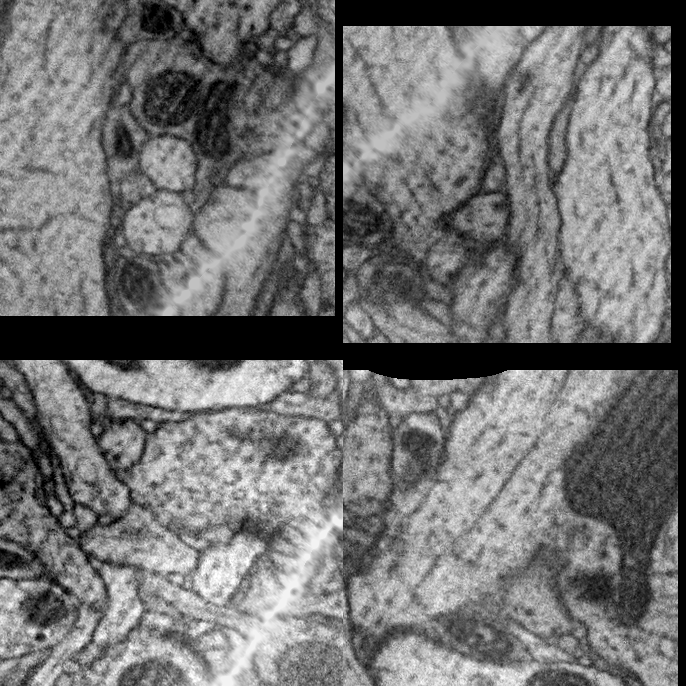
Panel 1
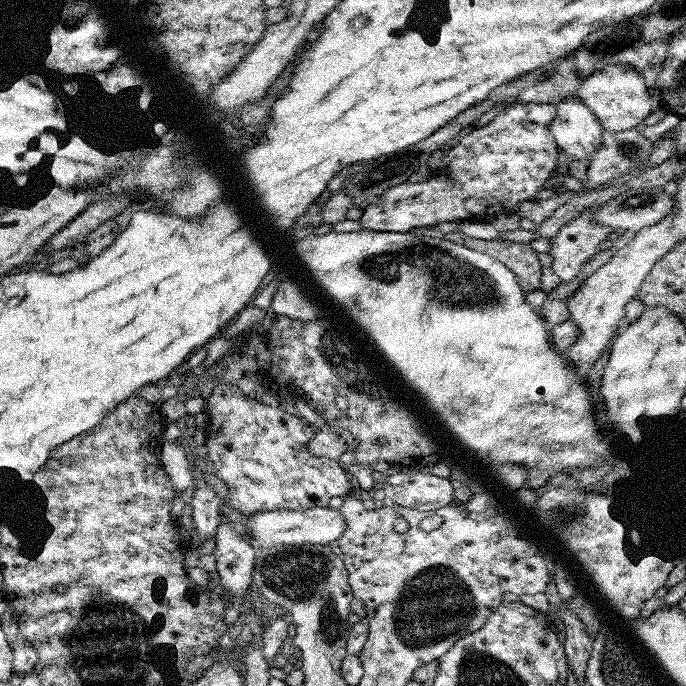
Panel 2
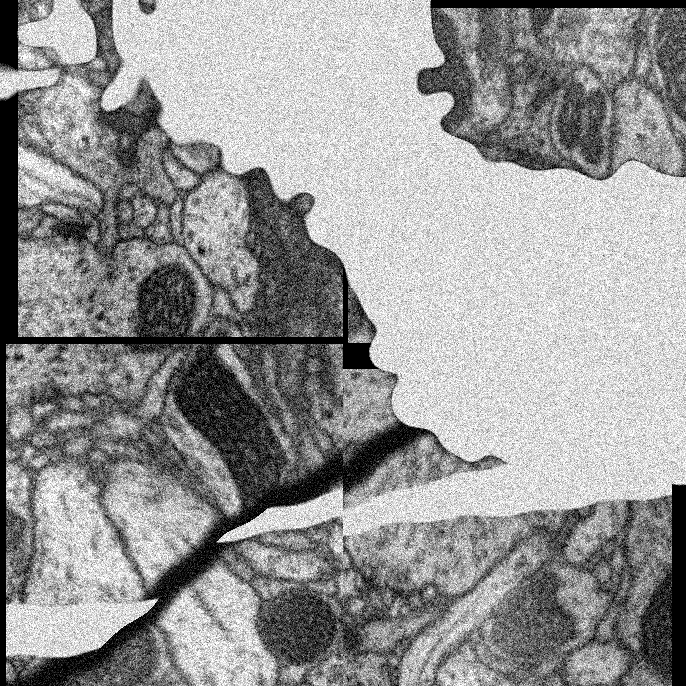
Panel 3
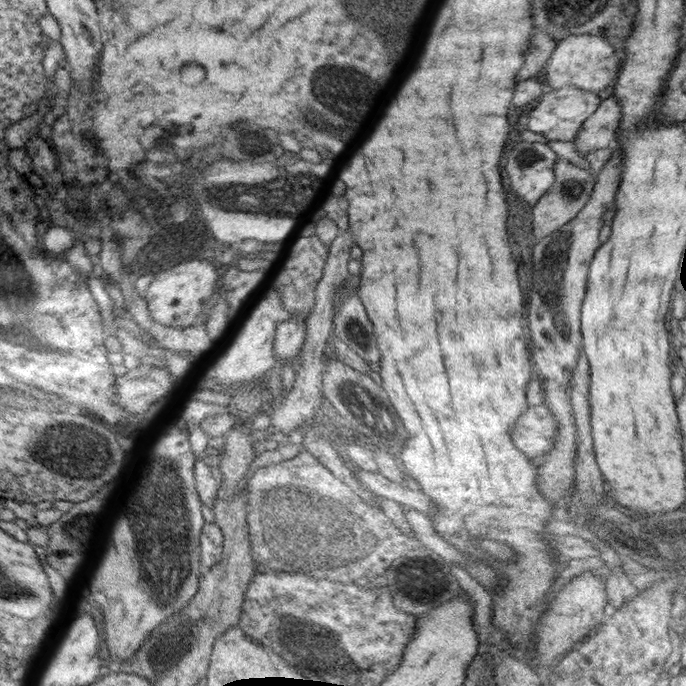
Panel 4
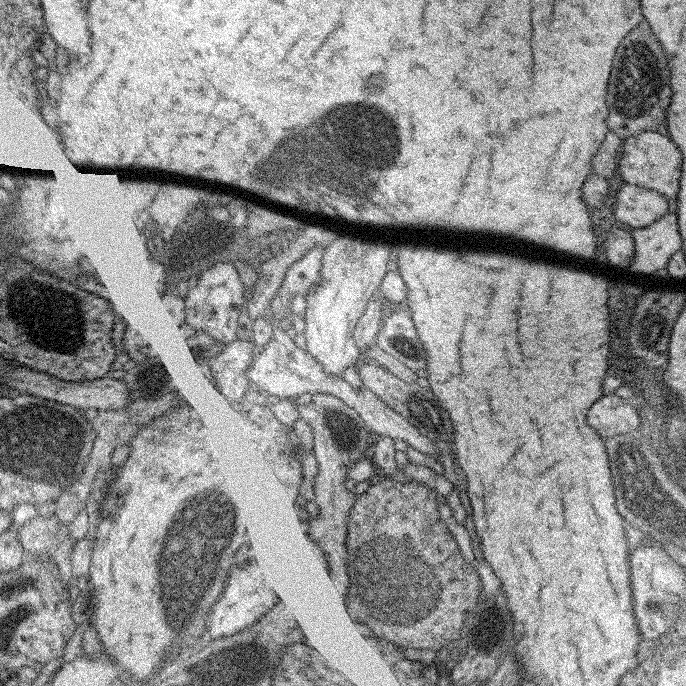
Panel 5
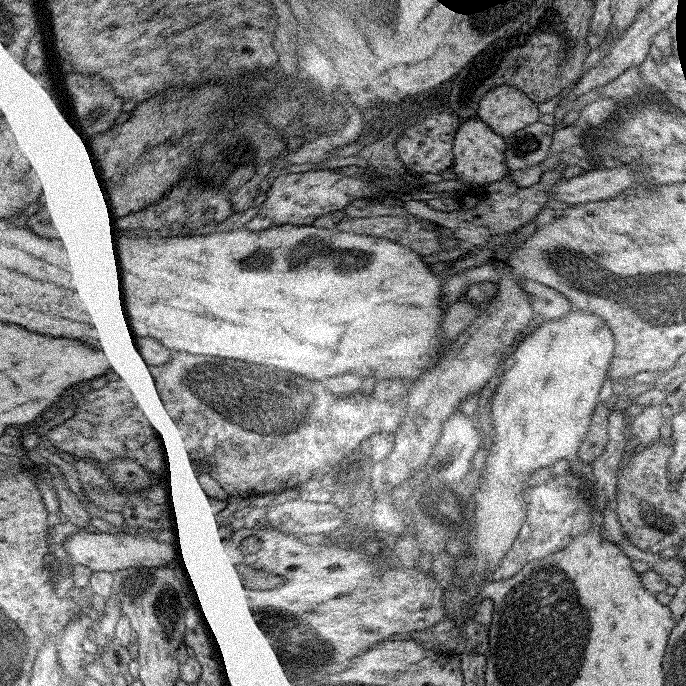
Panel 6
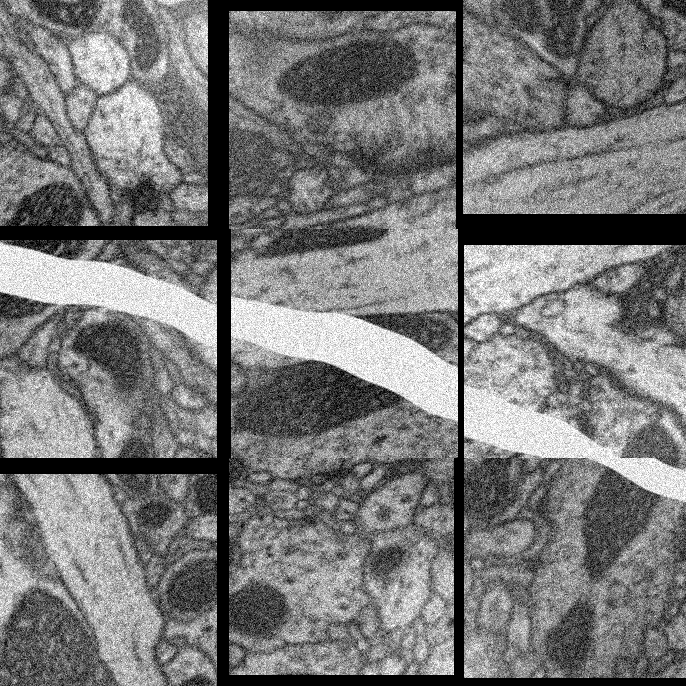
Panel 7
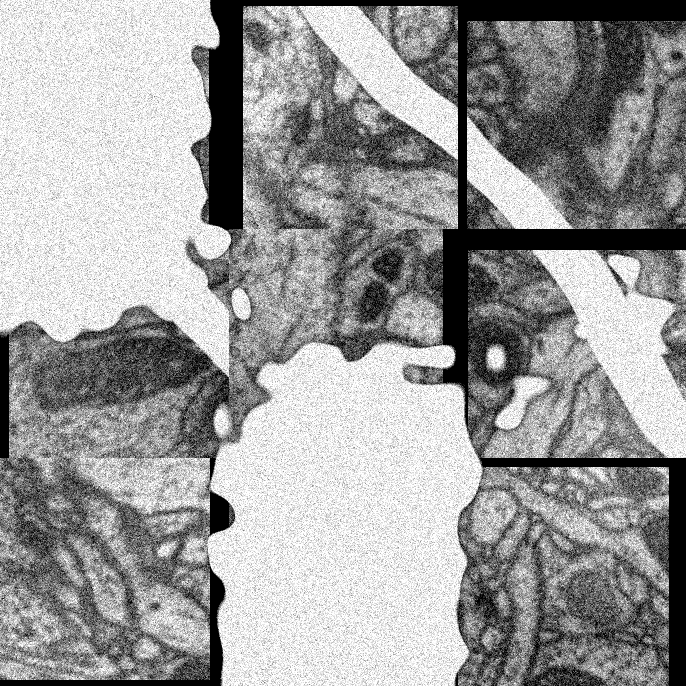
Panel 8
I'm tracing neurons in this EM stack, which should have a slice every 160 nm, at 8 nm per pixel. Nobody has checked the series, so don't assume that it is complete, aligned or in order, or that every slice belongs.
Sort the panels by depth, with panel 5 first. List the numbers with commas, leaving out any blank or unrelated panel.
5, 4, 1, 8, 3, 7, 6, 2

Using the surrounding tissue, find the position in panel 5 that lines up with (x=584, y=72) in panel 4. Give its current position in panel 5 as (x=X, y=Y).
(x=649, y=159)

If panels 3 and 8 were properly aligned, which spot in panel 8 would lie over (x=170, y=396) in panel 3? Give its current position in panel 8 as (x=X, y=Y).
(x=650, y=86)

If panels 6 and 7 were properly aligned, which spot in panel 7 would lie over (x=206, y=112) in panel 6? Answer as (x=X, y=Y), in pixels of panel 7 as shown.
(x=401, y=71)

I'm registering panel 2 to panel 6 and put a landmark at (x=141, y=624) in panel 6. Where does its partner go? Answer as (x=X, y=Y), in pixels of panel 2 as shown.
(x=297, y=602)

